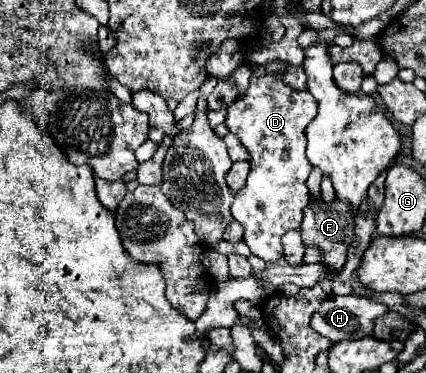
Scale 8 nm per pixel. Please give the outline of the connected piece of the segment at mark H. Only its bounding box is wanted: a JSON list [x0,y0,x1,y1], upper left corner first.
[311,295,387,343]

